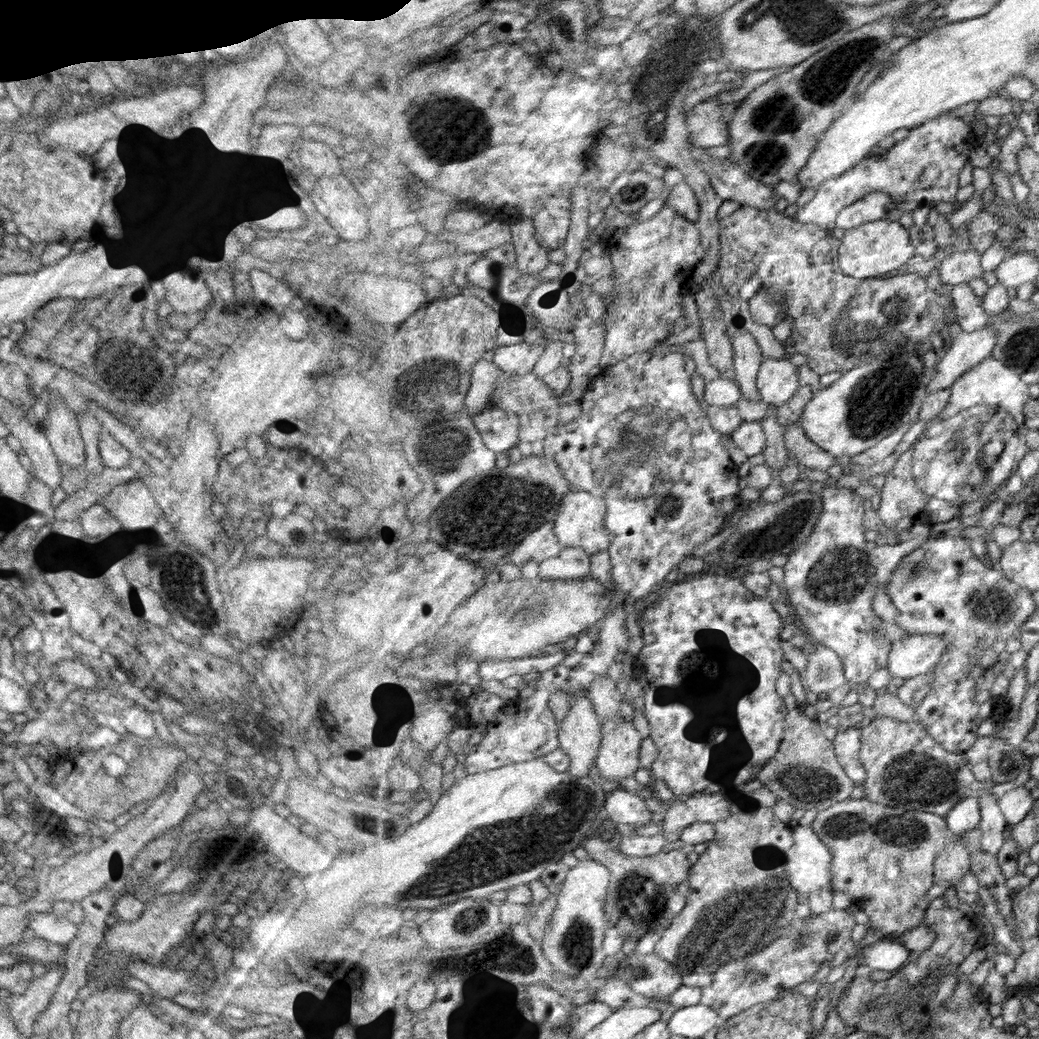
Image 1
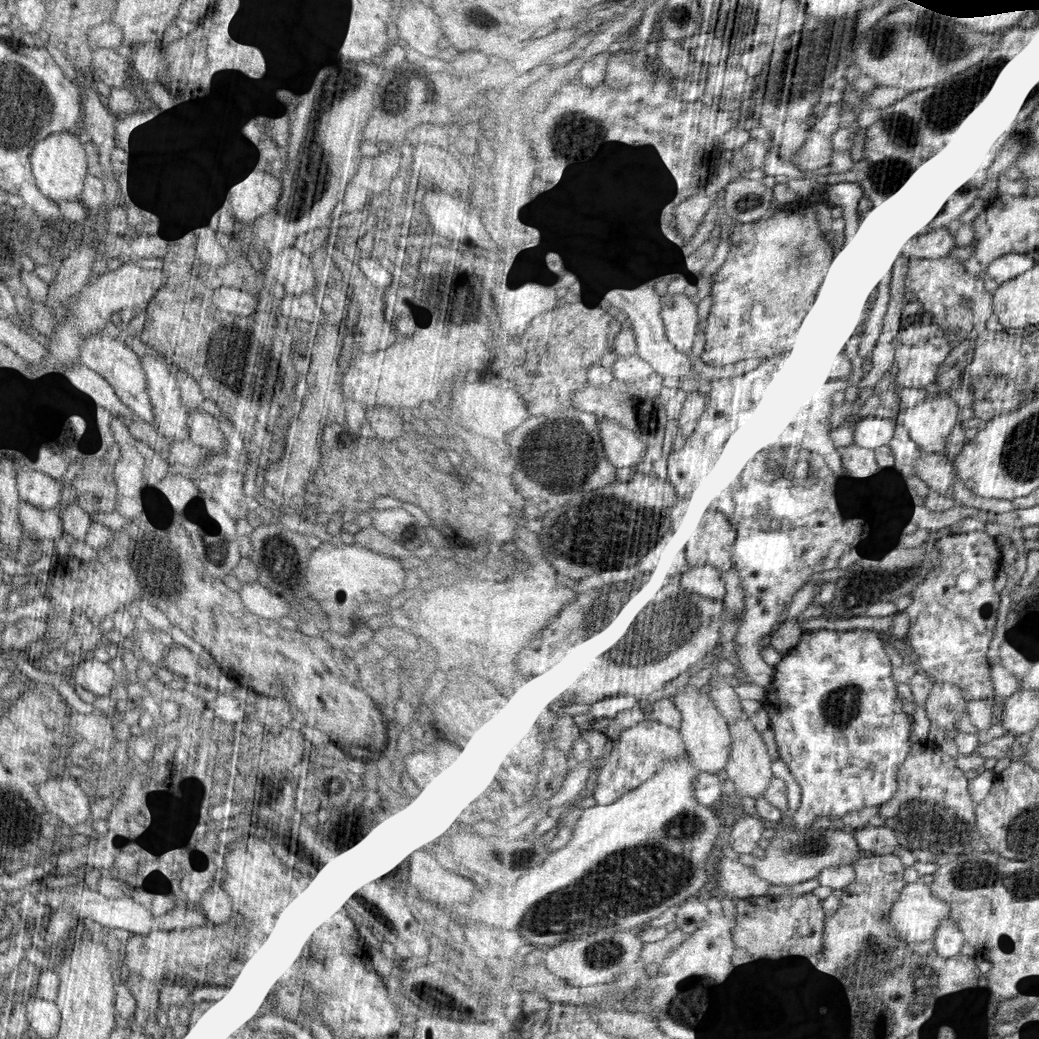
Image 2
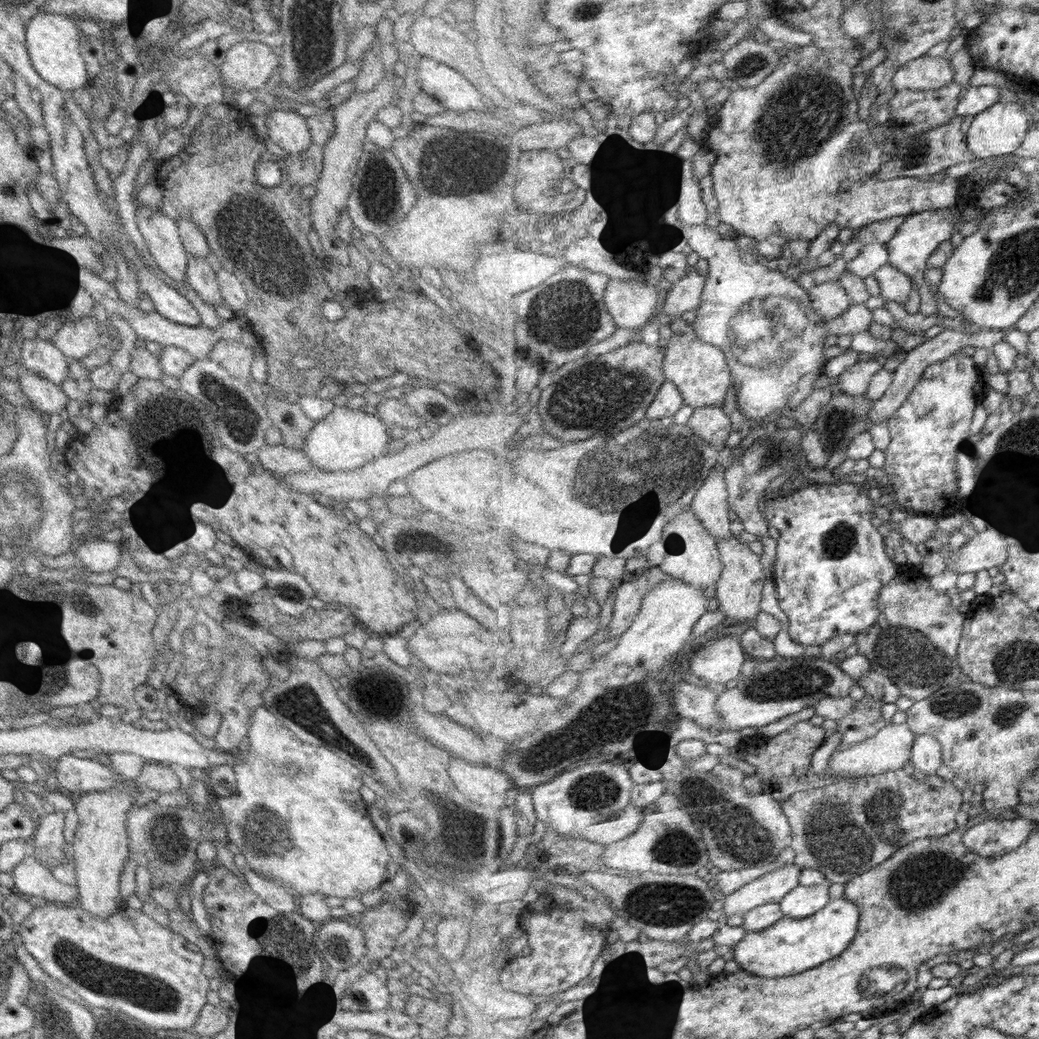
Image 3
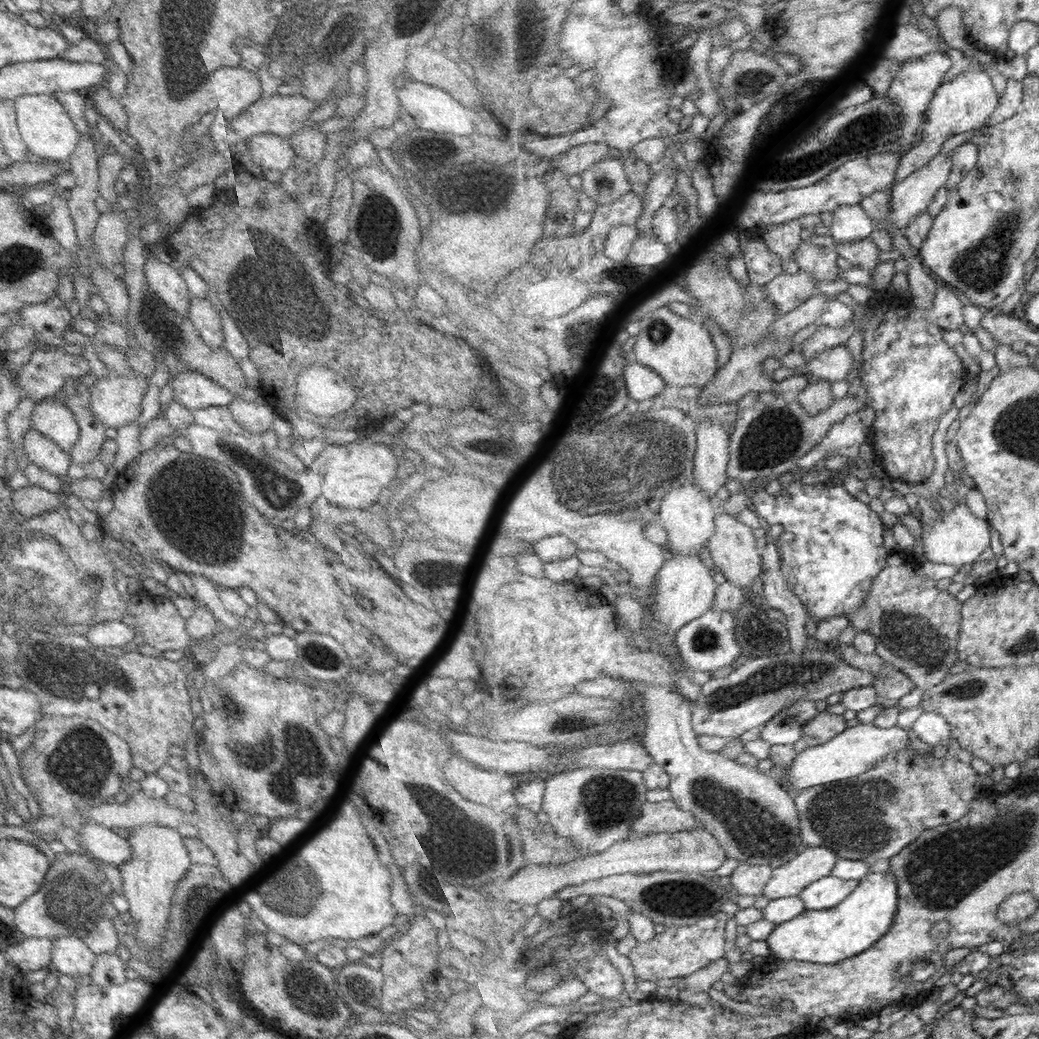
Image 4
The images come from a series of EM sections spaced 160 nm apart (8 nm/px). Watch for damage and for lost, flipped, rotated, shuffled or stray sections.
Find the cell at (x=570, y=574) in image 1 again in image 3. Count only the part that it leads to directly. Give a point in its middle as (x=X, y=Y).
(x=713, y=425)

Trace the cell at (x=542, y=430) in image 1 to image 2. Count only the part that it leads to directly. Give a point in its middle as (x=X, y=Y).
(x=639, y=407)

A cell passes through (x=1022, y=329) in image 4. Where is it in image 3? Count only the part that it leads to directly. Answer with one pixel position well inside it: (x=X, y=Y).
(x=907, y=376)

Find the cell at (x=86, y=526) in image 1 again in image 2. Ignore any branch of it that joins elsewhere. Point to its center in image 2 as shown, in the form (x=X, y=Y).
(x=178, y=494)

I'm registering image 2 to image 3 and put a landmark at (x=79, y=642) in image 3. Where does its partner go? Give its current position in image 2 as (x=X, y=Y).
(x=59, y=761)

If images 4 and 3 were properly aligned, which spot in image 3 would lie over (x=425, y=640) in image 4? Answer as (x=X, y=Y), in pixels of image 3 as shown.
(x=391, y=606)

